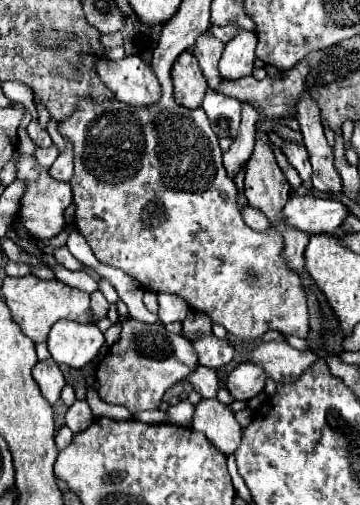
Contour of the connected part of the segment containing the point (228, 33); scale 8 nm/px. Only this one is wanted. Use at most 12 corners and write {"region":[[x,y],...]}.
{"region":[[216,25],[206,31],[206,35],[212,35],[220,39],[222,43],[230,41],[240,27]]}

